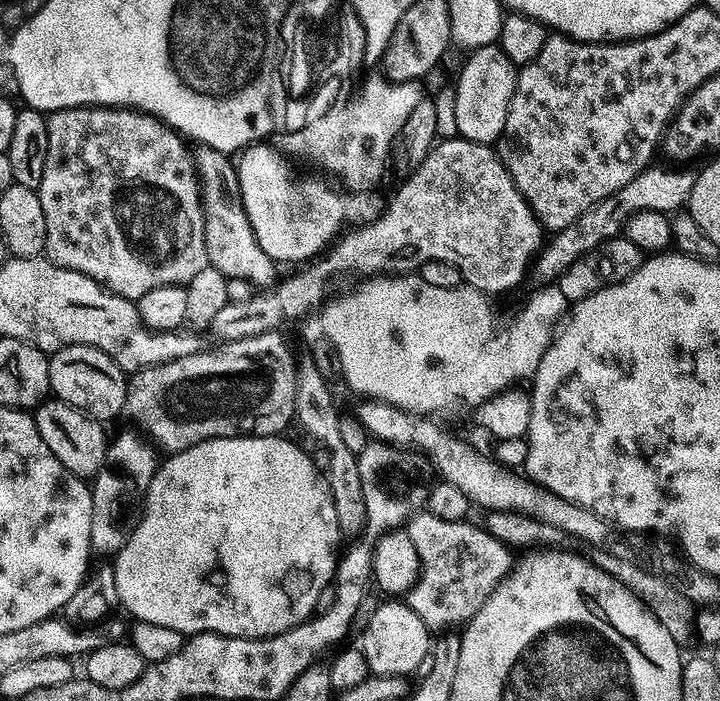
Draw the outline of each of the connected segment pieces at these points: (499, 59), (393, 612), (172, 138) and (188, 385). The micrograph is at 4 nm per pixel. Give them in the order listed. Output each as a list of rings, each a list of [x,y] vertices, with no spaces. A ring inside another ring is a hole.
[[[499,43],[487,44],[481,48],[473,48],[467,53],[468,61],[460,68],[460,77],[456,80],[456,105],[452,112],[456,115],[456,128],[465,140],[473,140],[475,144],[495,145],[500,139],[502,130],[506,126],[506,114],[510,110],[510,102],[514,98],[516,89],[517,65],[506,58]]]
[[[392,598],[389,604],[380,602],[374,616],[370,618],[370,622],[366,623],[364,629],[359,633],[360,641],[358,647],[361,654],[364,655],[364,665],[367,666],[369,673],[374,676],[403,676],[411,677],[411,672],[419,666],[420,663],[427,661],[430,656],[430,640],[428,644],[428,636],[430,629],[422,622],[420,618],[412,610],[408,608],[407,603]]]
[[[85,106],[82,108],[63,108],[51,113],[48,121],[48,149],[46,150],[46,170],[38,189],[42,202],[42,214],[46,214],[47,259],[60,268],[69,268],[89,276],[114,296],[125,296],[127,300],[137,301],[142,294],[150,294],[158,286],[166,284],[187,285],[204,267],[209,265],[204,233],[204,205],[200,199],[200,178],[196,172],[193,153],[188,152],[189,145],[179,133],[172,131],[167,124],[161,123],[147,112],[137,112],[131,108],[105,108],[103,106]]]
[[[280,330],[263,332],[253,336],[250,342],[241,343],[237,352],[203,352],[141,368],[128,382],[127,415],[138,420],[145,428],[143,431],[153,441],[158,440],[159,447],[164,447],[168,454],[186,450],[198,442],[227,436],[275,436],[283,433],[283,428],[293,423],[296,414],[294,394],[298,371],[298,360],[292,357],[284,334]]]

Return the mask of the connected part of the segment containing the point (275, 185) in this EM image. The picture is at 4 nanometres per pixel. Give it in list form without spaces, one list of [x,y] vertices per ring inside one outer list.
[[[257,142],[243,149],[238,156],[236,173],[246,218],[250,220],[250,226],[262,250],[266,250],[266,254],[273,262],[285,260],[286,263],[295,265],[297,262],[311,261],[317,255],[316,228],[320,232],[339,233],[348,224],[344,219],[344,212],[348,212],[348,200],[344,200],[344,190],[339,187],[331,188],[326,181],[315,180],[312,176],[299,176],[292,169],[291,162],[278,149],[271,148],[268,142]]]

